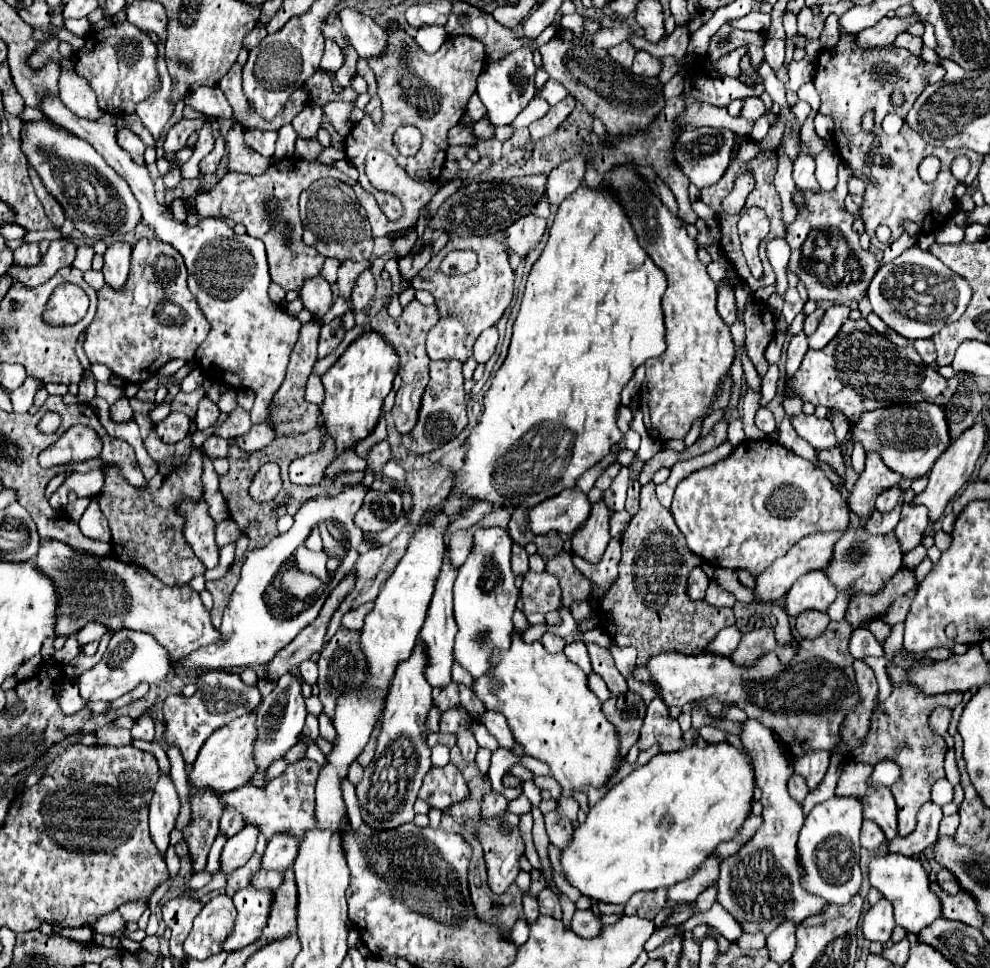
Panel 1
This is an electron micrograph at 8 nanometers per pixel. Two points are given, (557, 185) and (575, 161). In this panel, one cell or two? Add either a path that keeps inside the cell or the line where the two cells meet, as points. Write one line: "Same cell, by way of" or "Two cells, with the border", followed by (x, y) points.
Same cell, by way of (566, 172)

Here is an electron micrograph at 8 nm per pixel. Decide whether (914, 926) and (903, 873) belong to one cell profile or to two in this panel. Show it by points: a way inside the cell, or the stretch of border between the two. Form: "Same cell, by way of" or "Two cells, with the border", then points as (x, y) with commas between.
Same cell, by way of (910, 900)

